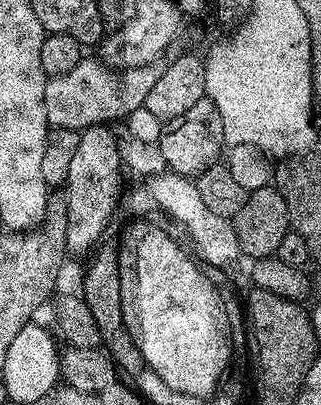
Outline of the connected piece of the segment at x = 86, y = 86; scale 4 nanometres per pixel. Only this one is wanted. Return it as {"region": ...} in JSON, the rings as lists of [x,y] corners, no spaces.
{"region":[[[82,59],[70,75],[49,77],[44,82],[44,106],[46,119],[52,129],[75,129],[83,131],[92,125],[108,125],[119,119],[126,119],[130,111],[144,108],[146,95],[154,87],[157,70],[153,66],[125,71],[103,71],[96,73],[96,65]]]}

